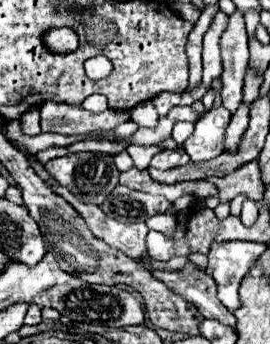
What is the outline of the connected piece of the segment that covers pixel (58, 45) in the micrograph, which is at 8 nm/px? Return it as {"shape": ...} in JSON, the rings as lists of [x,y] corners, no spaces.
{"shape":[[[60,27],[60,29],[50,29],[42,35],[42,43],[46,45],[46,49],[50,49],[52,53],[58,55],[66,55],[66,53],[74,53],[78,49],[78,35],[74,29],[70,27]]]}

